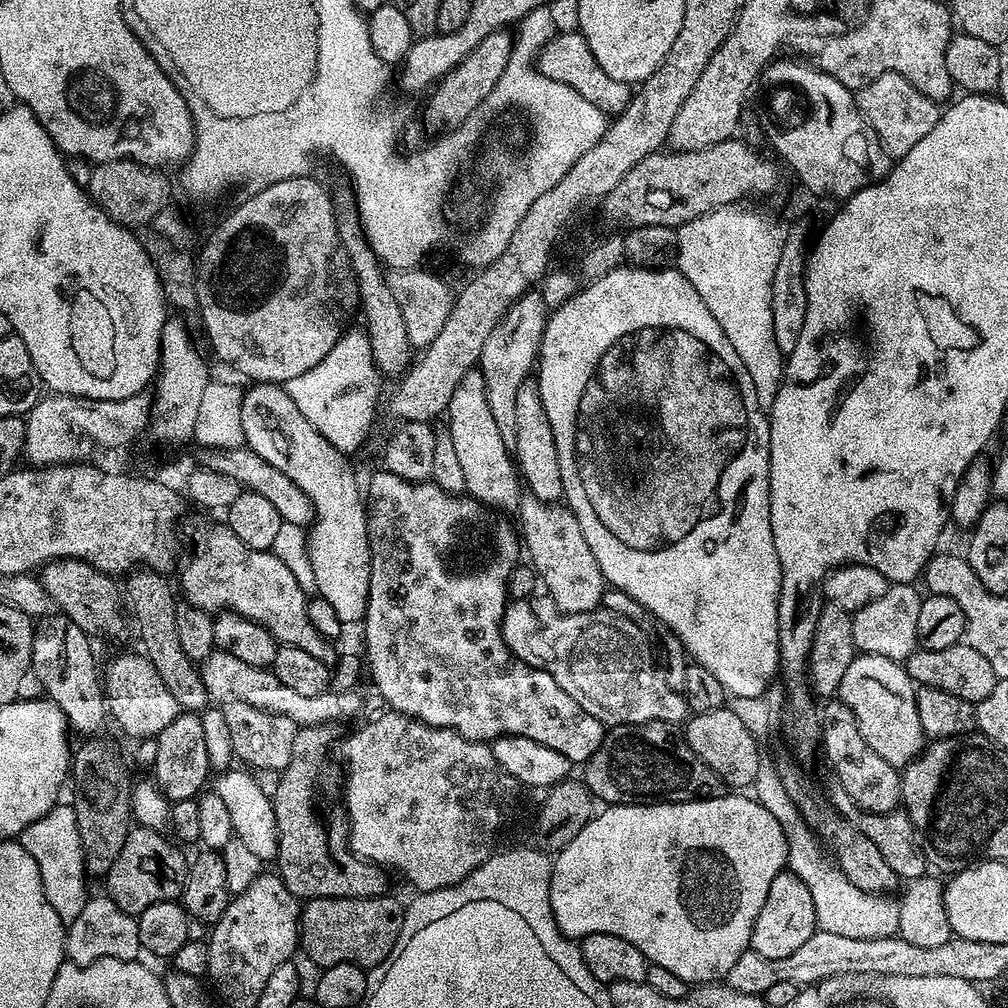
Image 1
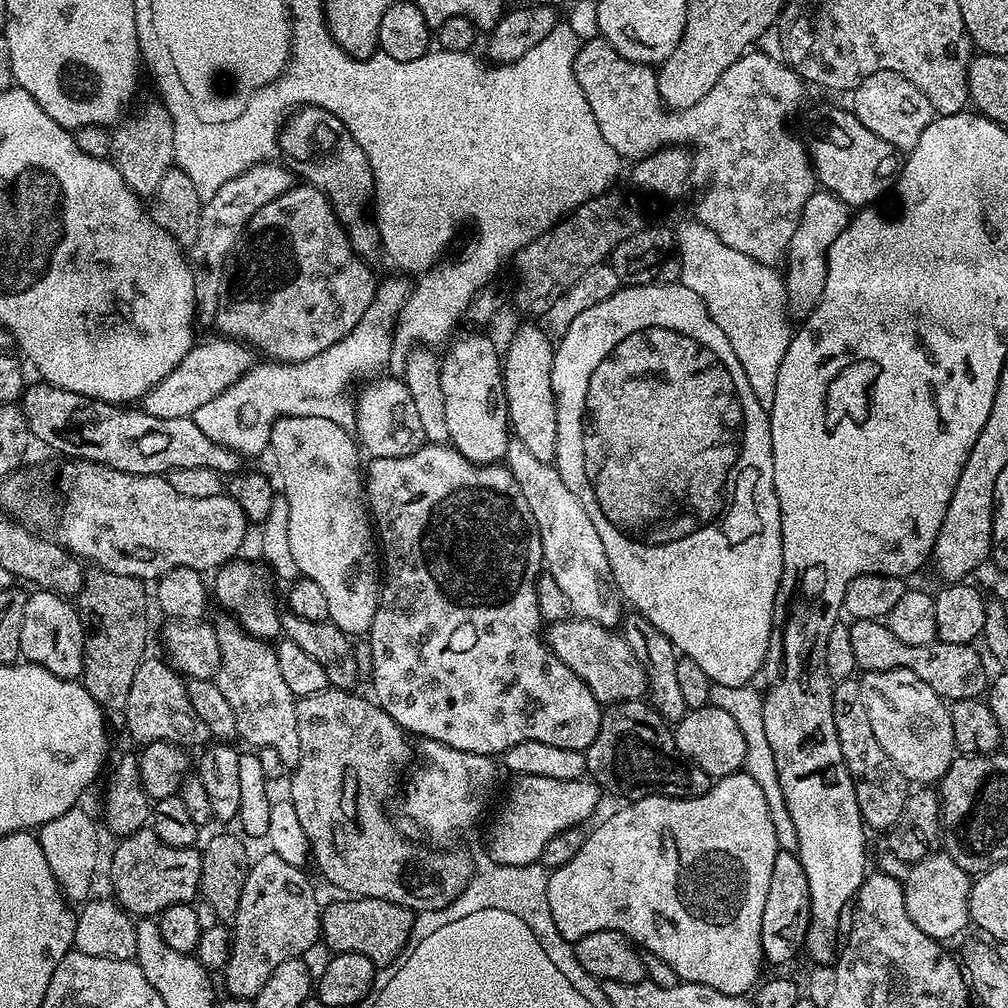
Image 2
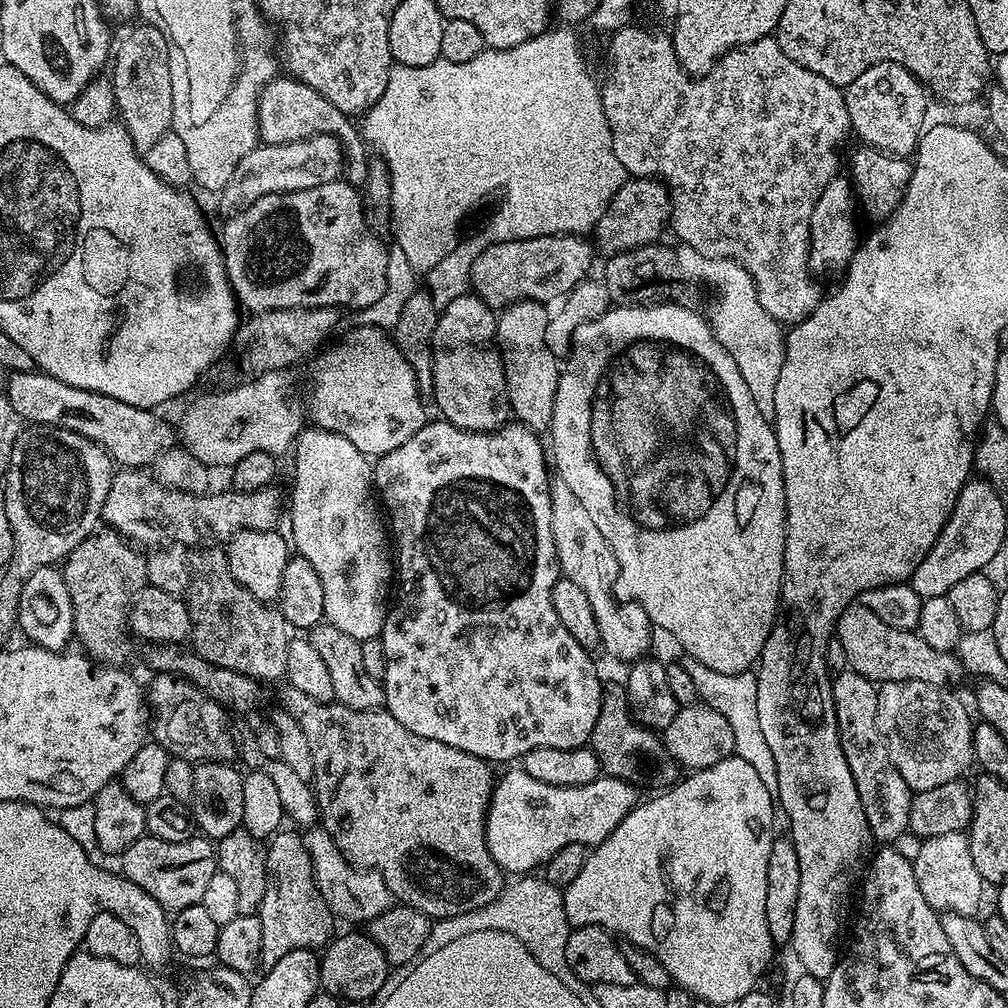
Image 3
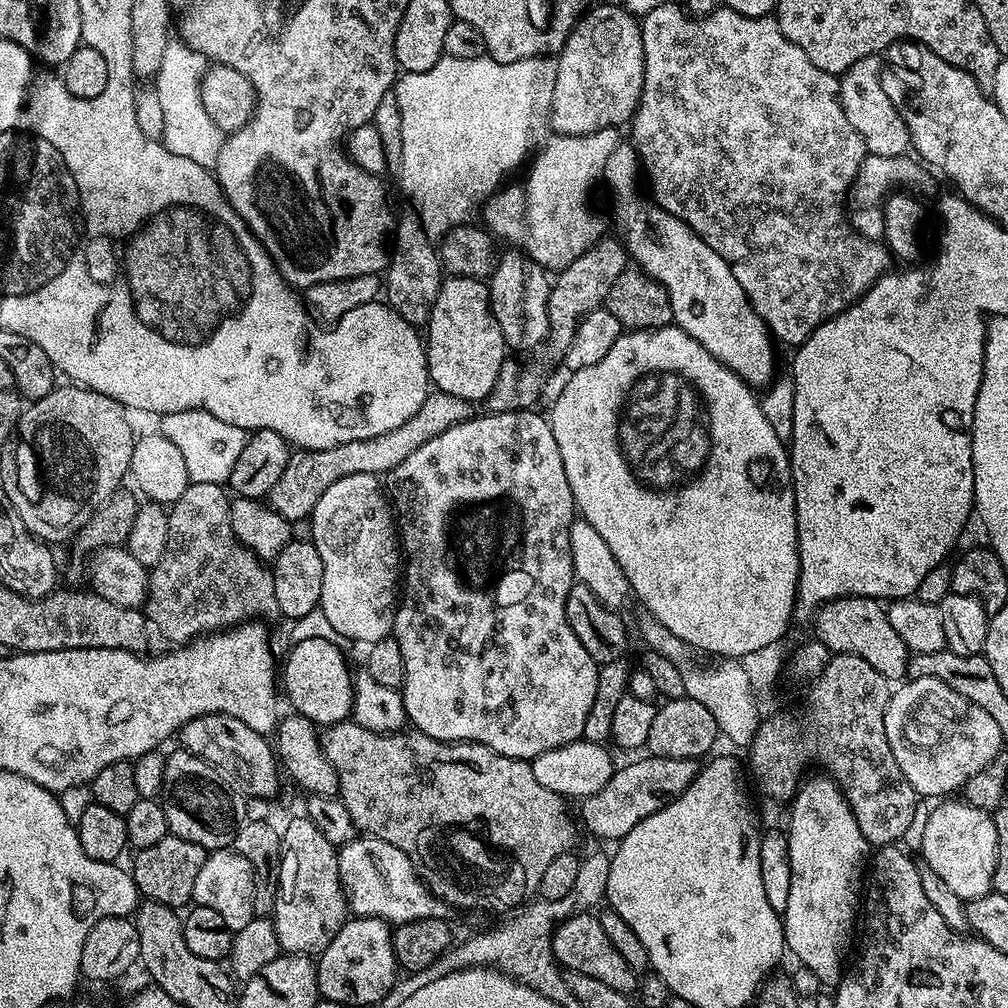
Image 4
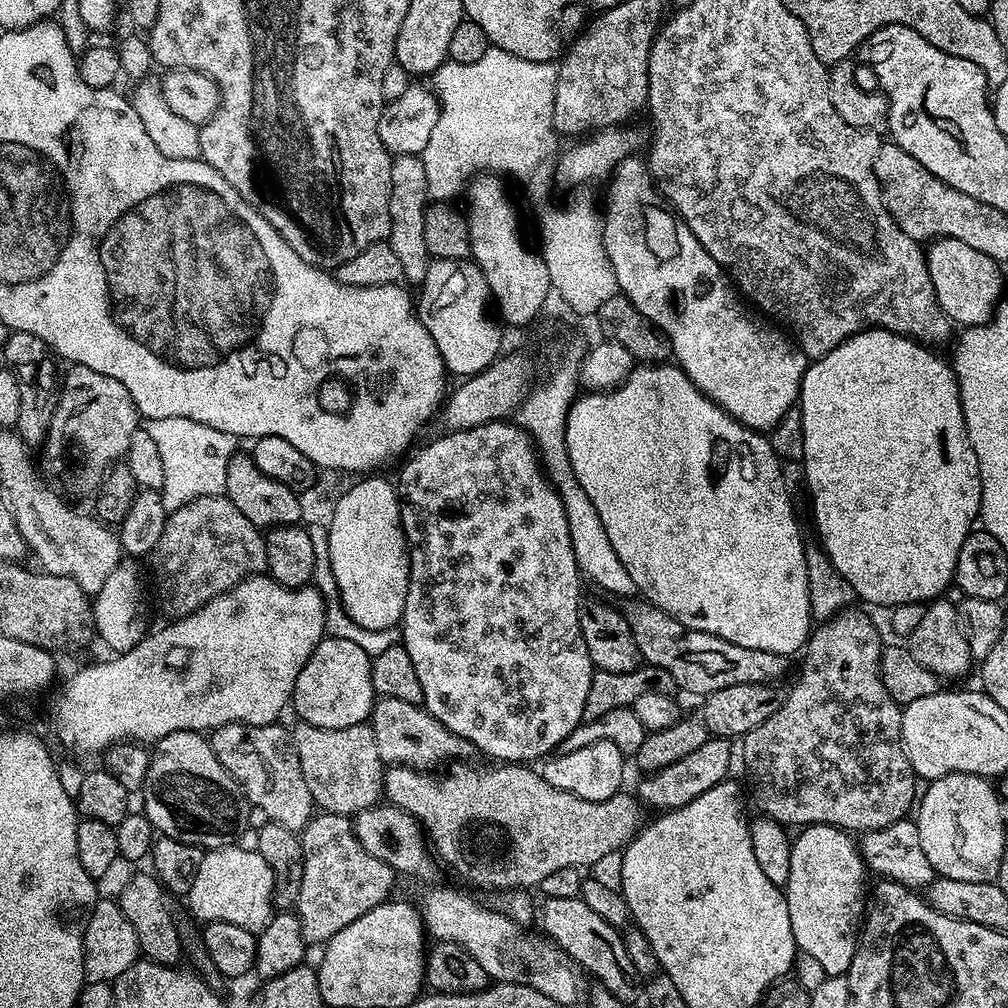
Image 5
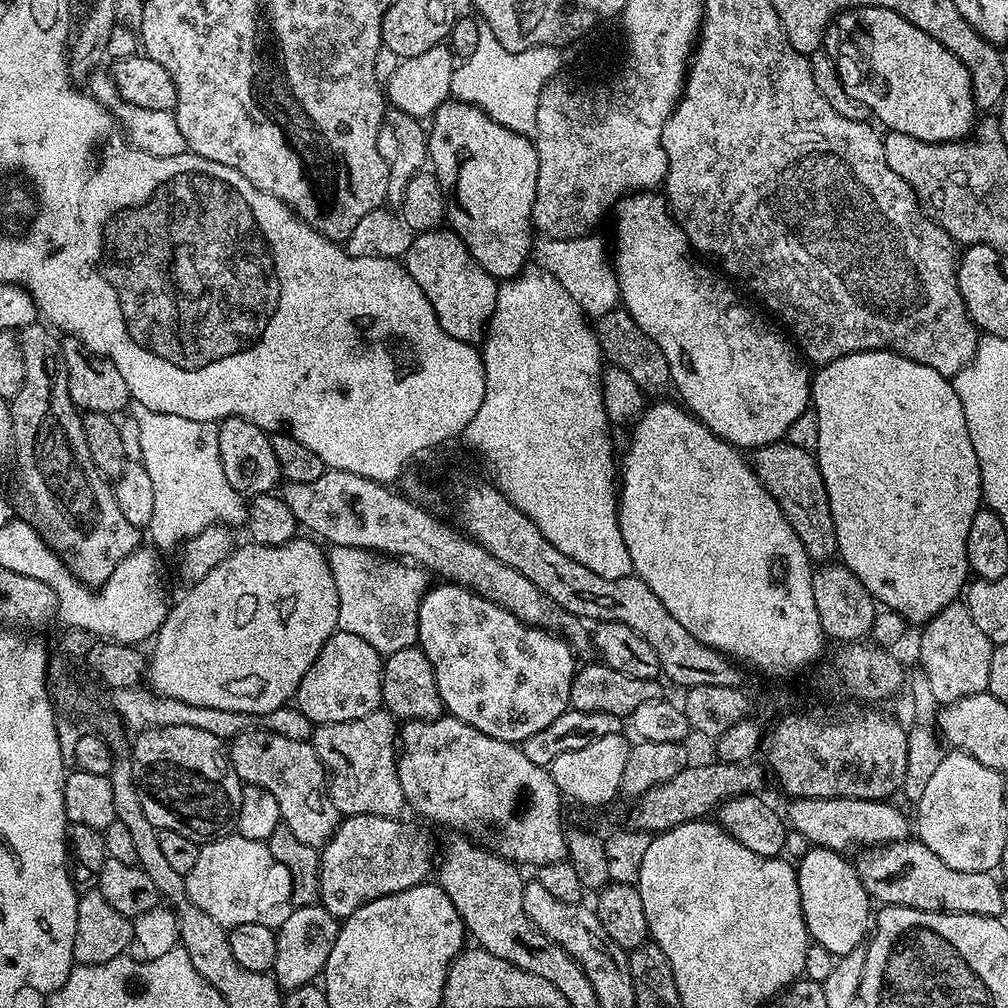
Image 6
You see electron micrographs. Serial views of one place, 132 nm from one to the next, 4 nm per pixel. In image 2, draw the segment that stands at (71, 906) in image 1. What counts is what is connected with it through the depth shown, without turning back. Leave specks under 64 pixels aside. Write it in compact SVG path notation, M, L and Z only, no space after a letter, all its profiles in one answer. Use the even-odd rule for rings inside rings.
M77 806L66 810L66 814L58 814L58 818L50 818L50 822L38 828L42 854L46 854L46 862L50 862L54 878L60 883L65 897L72 902L84 902L93 895L92 879L96 876L96 863L100 860L100 836L96 833L96 824L91 814L82 809Z

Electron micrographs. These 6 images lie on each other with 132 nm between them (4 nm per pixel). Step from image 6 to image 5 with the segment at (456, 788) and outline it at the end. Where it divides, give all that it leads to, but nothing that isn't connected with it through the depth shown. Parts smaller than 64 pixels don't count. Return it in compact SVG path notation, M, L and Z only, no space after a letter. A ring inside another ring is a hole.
M379 697L372 706L370 723L374 730L374 743L378 746L378 754L388 766L436 770L449 762L463 761L474 752L470 742L446 730L446 726L442 726L442 722L438 722L438 718L431 716L423 706L402 702L399 698Z

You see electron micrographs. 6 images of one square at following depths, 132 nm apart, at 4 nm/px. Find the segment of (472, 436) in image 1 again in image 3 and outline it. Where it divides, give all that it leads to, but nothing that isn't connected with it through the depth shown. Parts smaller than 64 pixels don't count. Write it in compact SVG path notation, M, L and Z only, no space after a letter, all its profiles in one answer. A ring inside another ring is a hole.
M465 294L454 298L452 302L442 308L440 317L436 323L436 329L432 335L432 391L431 395L436 396L436 404L440 407L439 415L448 420L455 428L461 428L467 432L494 432L503 428L510 420L510 409L508 407L508 391L506 390L506 378L504 377L504 362L500 358L500 350L496 343L496 322L497 313L480 296Z

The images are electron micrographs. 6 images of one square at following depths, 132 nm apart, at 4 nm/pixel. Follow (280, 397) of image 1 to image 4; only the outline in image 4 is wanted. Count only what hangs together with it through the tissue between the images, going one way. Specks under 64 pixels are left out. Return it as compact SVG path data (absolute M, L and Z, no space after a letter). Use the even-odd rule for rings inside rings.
M350 474L348 478L338 478L338 482L334 482L334 486L330 486L330 490L326 490L326 494L322 494L322 498L318 498L318 506L314 506L310 517L311 524L310 539L313 546L318 550L319 556L322 557L322 598L319 607L326 614L330 626L334 626L337 637L343 638L345 636L348 640L357 640L358 643L364 644L363 646L371 646L380 639L388 638L396 617L398 589L402 584L402 545L398 539L398 528L394 523L394 513L381 481L370 474Z

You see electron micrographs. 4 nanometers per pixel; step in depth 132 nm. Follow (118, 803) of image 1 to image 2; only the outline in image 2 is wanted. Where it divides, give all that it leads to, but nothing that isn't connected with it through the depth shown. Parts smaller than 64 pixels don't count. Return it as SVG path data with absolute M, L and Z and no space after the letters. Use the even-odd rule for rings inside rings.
M92 570L87 573L84 577L84 585L80 587L79 596L75 597L74 607L77 612L80 613L80 621L84 623L84 671L82 673L82 683L84 688L87 689L88 693L99 702L100 707L105 710L111 710L111 708L116 708L116 710L123 709L124 700L130 694L130 682L134 682L134 674L138 670L138 666L146 658L146 653L144 652L148 648L148 598L150 602L150 592L146 589L145 581L136 580L132 576L127 576L126 574L114 574L113 572L106 572L103 570Z

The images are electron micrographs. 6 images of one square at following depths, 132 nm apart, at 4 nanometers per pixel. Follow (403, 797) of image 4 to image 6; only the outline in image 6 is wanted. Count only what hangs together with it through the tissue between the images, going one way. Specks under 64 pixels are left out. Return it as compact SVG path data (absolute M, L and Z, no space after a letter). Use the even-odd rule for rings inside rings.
M743 760L737 764L711 763L693 763L684 768L682 774L674 774L674 778L663 780L646 794L635 797L631 827L649 834L668 832L674 826L705 817L732 796L763 793L764 783L770 780L765 765L760 762Z

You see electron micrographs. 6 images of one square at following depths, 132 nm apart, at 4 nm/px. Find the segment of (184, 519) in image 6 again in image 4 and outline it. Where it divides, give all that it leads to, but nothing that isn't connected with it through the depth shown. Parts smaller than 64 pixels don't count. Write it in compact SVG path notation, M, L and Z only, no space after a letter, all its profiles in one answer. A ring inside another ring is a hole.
M201 408L166 412L159 420L159 431L170 438L174 446L178 446L178 451L186 462L191 483L210 482L223 485L230 478L230 470L234 470L234 462L238 462L238 454L242 454L242 446L246 446L248 441L249 433L245 429L230 422L222 422L222 418L214 418L214 414L203 412Z

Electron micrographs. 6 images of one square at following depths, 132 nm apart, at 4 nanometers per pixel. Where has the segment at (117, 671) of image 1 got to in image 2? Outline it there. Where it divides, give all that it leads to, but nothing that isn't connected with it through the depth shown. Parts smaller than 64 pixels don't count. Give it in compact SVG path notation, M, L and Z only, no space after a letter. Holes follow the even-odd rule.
M145 658L130 682L130 694L124 700L122 715L128 732L137 740L137 745L166 742L178 744L185 750L192 750L195 744L209 743L210 735L206 725L199 720L192 709L185 681L171 663Z

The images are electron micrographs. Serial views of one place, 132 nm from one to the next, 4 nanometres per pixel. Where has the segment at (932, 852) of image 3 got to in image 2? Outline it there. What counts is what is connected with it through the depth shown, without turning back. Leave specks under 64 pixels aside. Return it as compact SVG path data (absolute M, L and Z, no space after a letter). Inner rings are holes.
M925 855L923 860L917 860L907 869L908 880L903 881L906 910L918 926L930 938L947 942L951 936L956 936L964 927L969 927L968 893L970 891L970 876L965 872L959 859L951 860L948 856Z

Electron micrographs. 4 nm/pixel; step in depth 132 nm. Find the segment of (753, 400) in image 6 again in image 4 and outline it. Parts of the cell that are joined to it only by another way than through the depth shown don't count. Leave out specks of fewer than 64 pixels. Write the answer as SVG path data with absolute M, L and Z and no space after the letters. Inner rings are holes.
M619 142L614 146L610 158L606 160L602 180L612 187L612 216L616 219L617 230L620 231L618 239L624 245L624 251L630 257L631 263L666 290L675 327L681 328L694 342L698 342L698 346L708 351L719 364L729 368L749 388L760 390L771 384L777 375L772 333L764 325L762 317L752 308L746 290L738 286L738 278L734 278L725 260L717 252L710 250L710 246L706 246L706 242L702 242L702 238L698 238L698 234L694 234L690 226L686 226L686 222L667 212L662 205L656 203L655 199L647 195L644 197L640 193L642 165L635 144Z

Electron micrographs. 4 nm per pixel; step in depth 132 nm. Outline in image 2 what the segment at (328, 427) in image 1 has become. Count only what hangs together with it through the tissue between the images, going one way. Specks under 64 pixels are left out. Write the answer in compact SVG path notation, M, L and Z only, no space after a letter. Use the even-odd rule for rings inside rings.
M399 275L396 276L390 277L389 280L381 279L377 283L376 297L370 302L366 314L362 314L358 326L354 326L354 330L350 330L350 334L346 334L346 338L342 338L338 342L334 342L334 346L322 350L322 354L314 354L314 358L306 358L297 364L280 363L280 376L296 376L296 384L288 384L288 392L296 392L296 408L272 408L272 416L276 421L282 416L330 418L330 422L338 422L338 426L349 430L355 429L356 402L351 395L348 397L348 383L355 376L360 376L363 372L372 372L375 368L381 367L383 369L388 363L391 354L392 335L395 333L396 318L399 312L403 310L410 291L409 282L407 284L406 281L399 280L399 278L404 278Z

